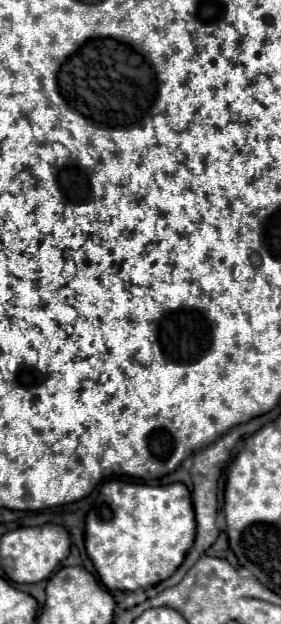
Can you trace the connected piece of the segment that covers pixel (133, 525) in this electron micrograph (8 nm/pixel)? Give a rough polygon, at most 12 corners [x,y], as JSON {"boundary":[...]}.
{"boundary":[[109,480],[85,550],[109,590],[167,580],[195,540],[185,484]]}

